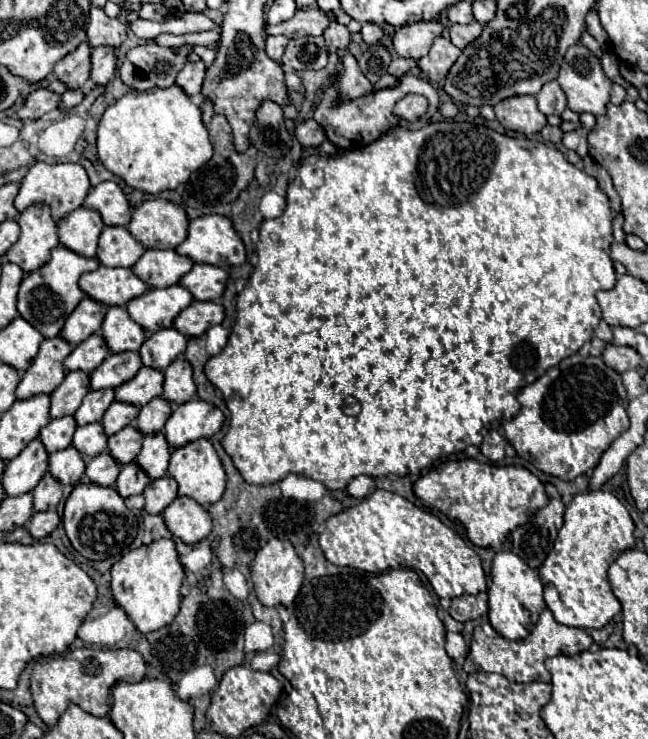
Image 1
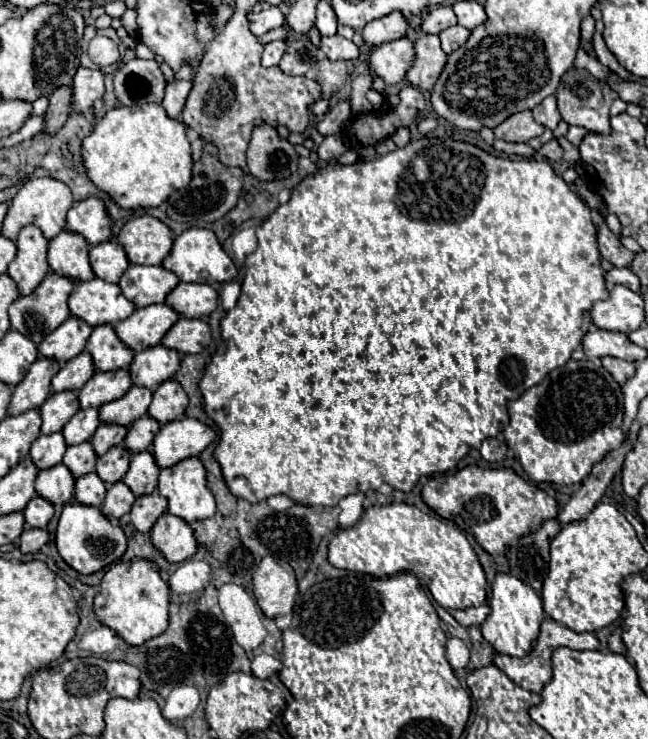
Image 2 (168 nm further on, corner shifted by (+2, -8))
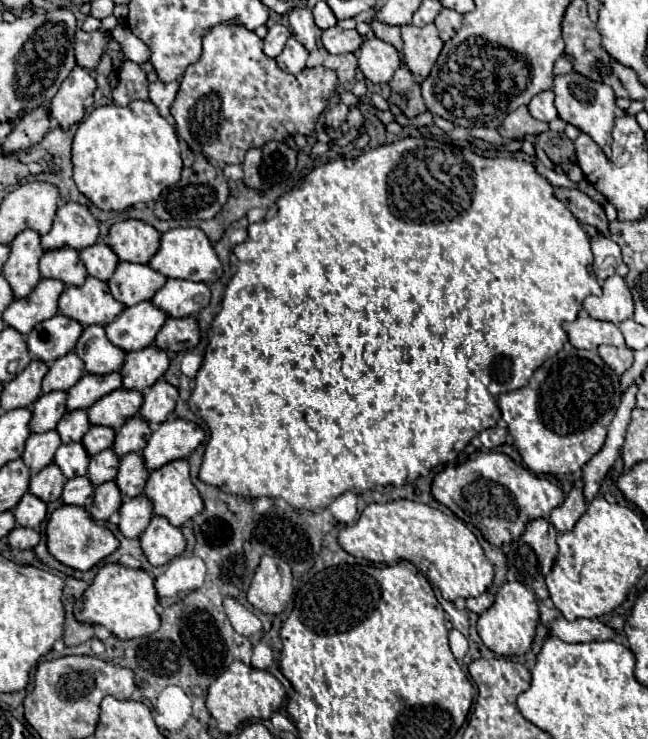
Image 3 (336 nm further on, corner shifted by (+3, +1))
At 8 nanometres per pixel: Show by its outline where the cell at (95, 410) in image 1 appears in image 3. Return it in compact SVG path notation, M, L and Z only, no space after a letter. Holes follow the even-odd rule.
M68 412L58 422L56 432L60 434L62 444L70 444L70 442L80 442L82 436L88 432L88 428L90 428L90 422L86 412Z

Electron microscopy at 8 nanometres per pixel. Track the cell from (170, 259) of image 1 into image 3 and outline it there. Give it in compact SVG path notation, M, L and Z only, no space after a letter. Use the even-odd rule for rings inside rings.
M120 262L108 280L110 294L114 300L118 300L124 306L134 306L146 300L152 300L152 296L166 284L166 278L148 268L146 264L130 264Z

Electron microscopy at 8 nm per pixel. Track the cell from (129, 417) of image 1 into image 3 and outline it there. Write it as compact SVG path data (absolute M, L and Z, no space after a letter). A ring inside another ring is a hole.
M90 426L90 430L82 438L82 444L84 444L88 456L94 456L94 454L110 448L114 436L116 434L114 434L112 428L106 428L106 426Z

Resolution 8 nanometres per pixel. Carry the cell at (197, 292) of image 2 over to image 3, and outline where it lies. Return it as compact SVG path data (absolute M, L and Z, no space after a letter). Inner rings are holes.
M166 280L164 288L150 302L172 318L194 316L210 304L210 288L204 282Z

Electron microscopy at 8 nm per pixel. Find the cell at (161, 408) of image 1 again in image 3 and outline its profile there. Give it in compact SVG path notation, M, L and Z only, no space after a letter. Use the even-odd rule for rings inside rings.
M134 416L132 420L128 420L120 432L116 434L116 440L114 440L114 452L122 458L130 452L142 452L144 450L144 444L148 442L148 436L152 434L150 426L146 420L142 420L140 416Z

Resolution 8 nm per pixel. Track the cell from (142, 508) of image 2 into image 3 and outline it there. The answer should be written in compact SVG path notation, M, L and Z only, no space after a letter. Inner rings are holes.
M146 496L124 498L120 506L120 522L118 528L126 538L138 538L152 520L152 504L148 504Z

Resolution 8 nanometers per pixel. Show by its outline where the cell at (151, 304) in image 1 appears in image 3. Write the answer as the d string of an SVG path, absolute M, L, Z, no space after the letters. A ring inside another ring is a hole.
M140 302L136 306L124 308L122 314L106 326L106 336L120 350L134 352L154 342L166 318L168 316L152 302Z

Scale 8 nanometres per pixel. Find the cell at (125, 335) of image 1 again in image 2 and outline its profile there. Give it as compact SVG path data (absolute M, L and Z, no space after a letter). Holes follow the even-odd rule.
M97 325L89 337L87 351L99 371L129 369L133 361L133 351L117 337L111 325Z

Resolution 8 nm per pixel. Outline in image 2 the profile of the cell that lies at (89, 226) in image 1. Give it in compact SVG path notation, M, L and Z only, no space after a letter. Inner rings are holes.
M63 229L49 241L49 267L55 273L65 273L77 281L89 281L95 277L89 265L89 243L83 235Z

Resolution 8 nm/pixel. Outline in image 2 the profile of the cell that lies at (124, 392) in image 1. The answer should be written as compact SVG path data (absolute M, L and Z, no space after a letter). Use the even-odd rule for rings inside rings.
M133 385L121 399L109 401L105 405L101 405L101 421L109 421L109 423L117 423L117 425L131 425L137 417L145 415L149 405L153 399L153 391L149 391L147 387L139 387Z

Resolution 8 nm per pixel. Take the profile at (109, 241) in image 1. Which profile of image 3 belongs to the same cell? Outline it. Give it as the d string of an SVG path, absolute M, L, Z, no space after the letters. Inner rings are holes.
M94 244L84 250L80 250L80 260L86 266L88 276L94 276L98 280L108 280L118 264L118 256L114 250L106 244Z

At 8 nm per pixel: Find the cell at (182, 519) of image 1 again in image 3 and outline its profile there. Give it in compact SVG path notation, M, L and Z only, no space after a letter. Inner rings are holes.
M154 516L140 536L140 546L152 566L164 566L184 552L186 540L180 528L160 516Z

